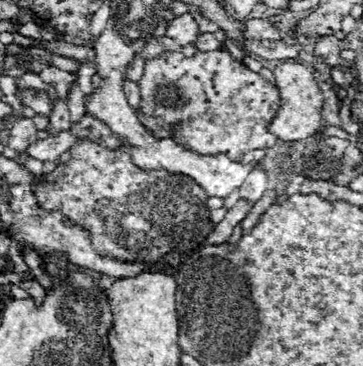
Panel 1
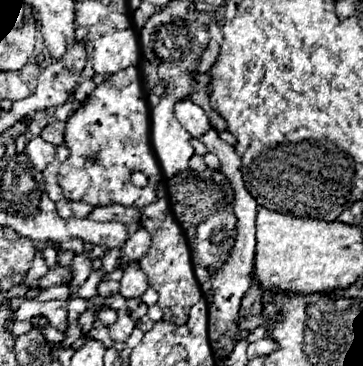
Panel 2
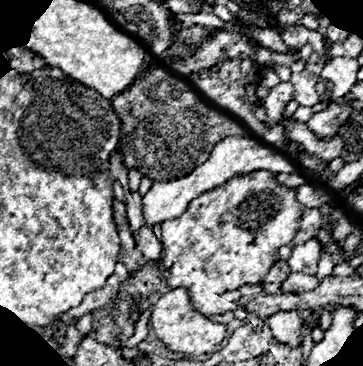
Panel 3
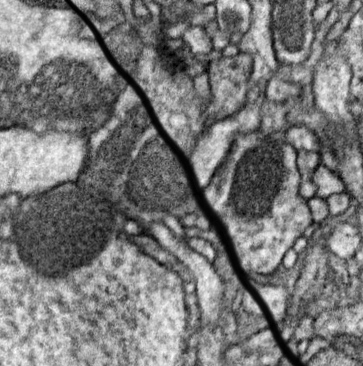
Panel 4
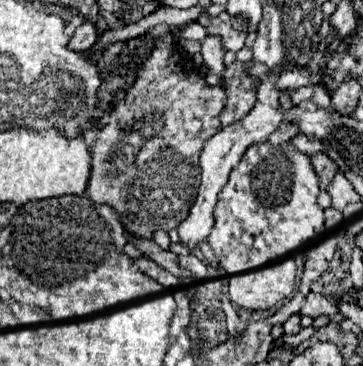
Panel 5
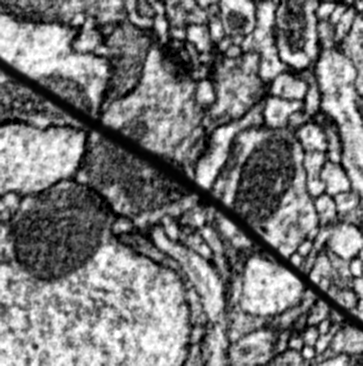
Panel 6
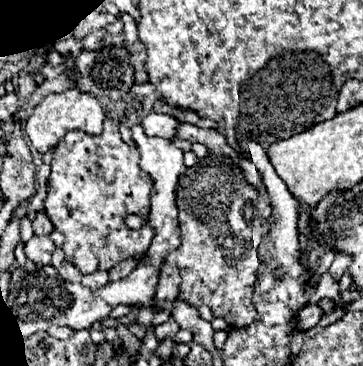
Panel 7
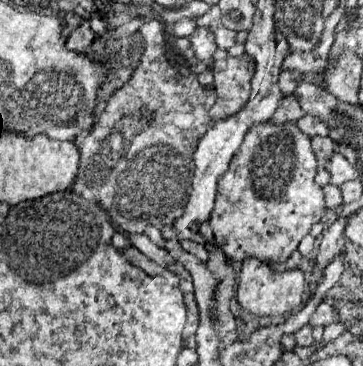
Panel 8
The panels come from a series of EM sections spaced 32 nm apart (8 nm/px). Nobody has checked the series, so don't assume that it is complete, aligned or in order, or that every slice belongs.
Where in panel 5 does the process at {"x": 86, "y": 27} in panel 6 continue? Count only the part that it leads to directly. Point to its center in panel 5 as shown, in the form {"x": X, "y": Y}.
{"x": 85, "y": 37}

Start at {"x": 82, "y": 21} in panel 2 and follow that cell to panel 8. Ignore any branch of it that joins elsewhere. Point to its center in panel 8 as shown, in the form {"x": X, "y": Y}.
{"x": 324, "y": 316}

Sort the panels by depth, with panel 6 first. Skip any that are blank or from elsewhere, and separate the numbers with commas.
6, 4, 8, 5, 3, 1, 7, 2

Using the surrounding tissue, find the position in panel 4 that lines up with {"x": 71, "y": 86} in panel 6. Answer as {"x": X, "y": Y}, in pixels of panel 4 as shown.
{"x": 85, "y": 70}

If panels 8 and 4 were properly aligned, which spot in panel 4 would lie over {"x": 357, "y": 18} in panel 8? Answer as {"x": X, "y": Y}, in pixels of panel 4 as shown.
{"x": 347, "y": 28}

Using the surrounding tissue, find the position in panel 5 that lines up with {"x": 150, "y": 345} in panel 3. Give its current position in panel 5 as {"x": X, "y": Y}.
{"x": 248, "y": 319}

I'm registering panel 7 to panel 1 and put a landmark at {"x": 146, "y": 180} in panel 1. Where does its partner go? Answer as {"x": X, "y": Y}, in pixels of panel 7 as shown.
{"x": 193, "y": 228}

